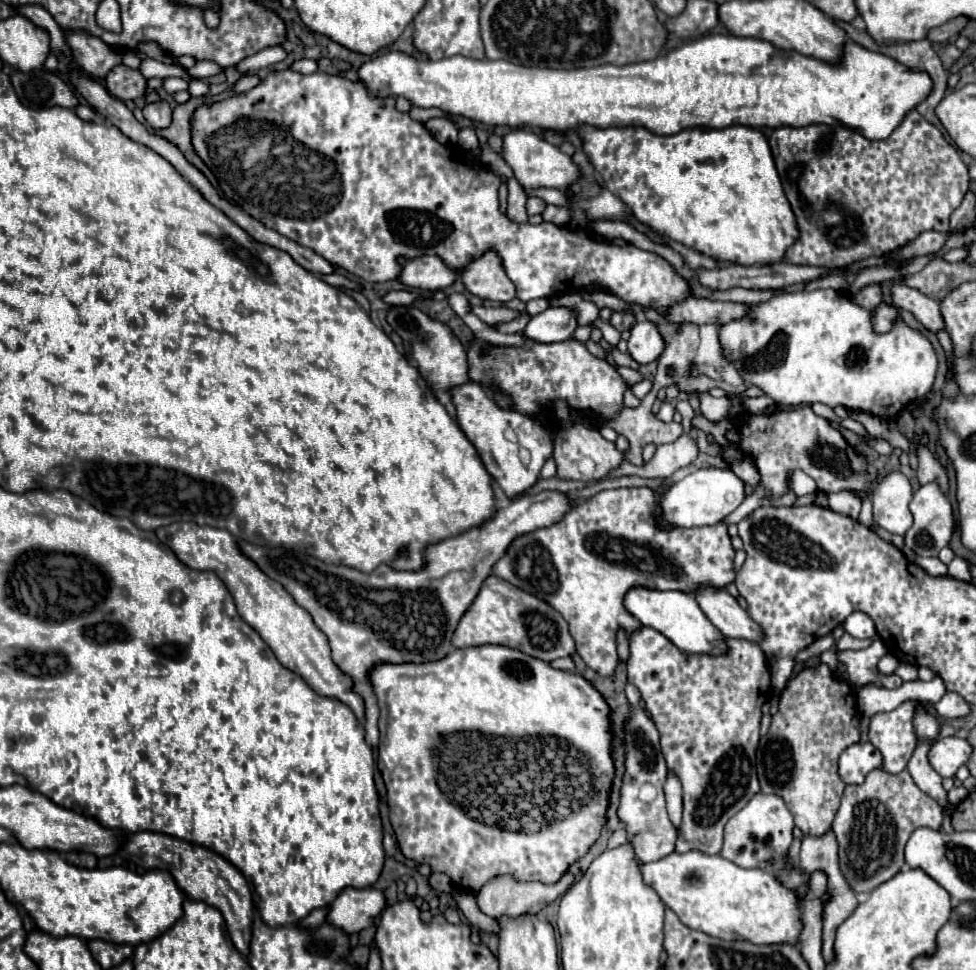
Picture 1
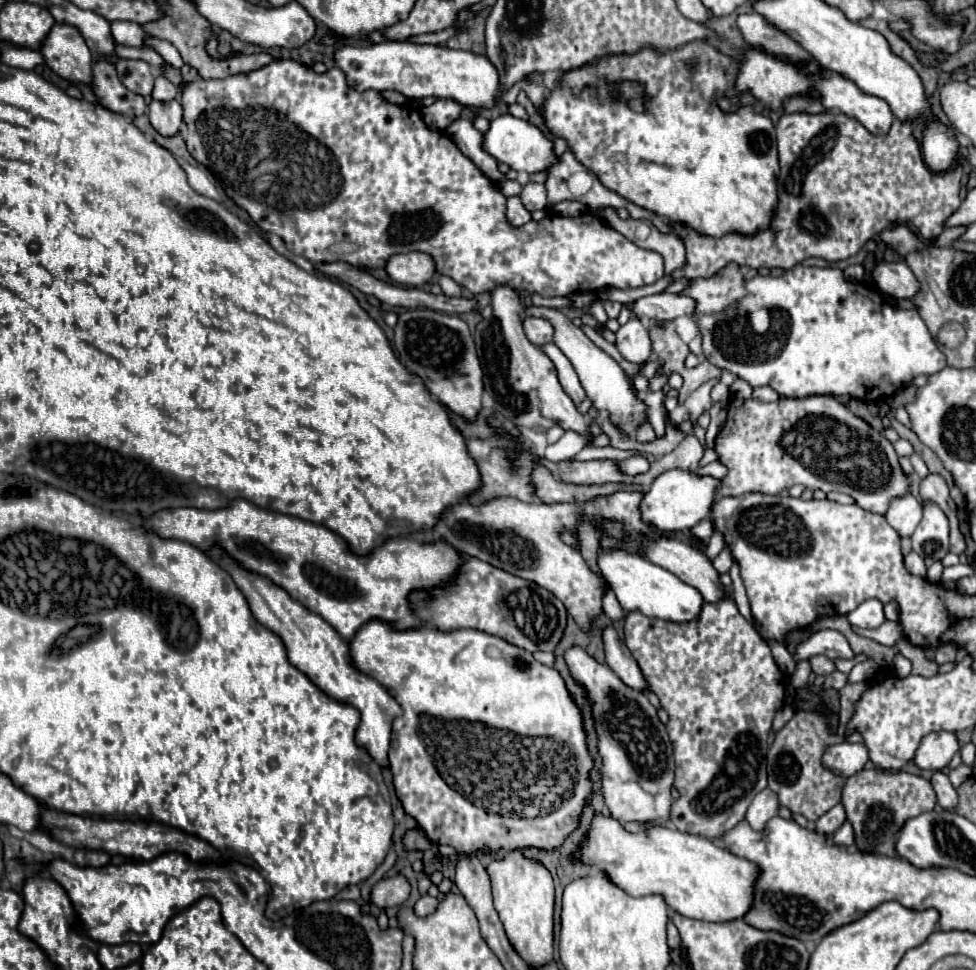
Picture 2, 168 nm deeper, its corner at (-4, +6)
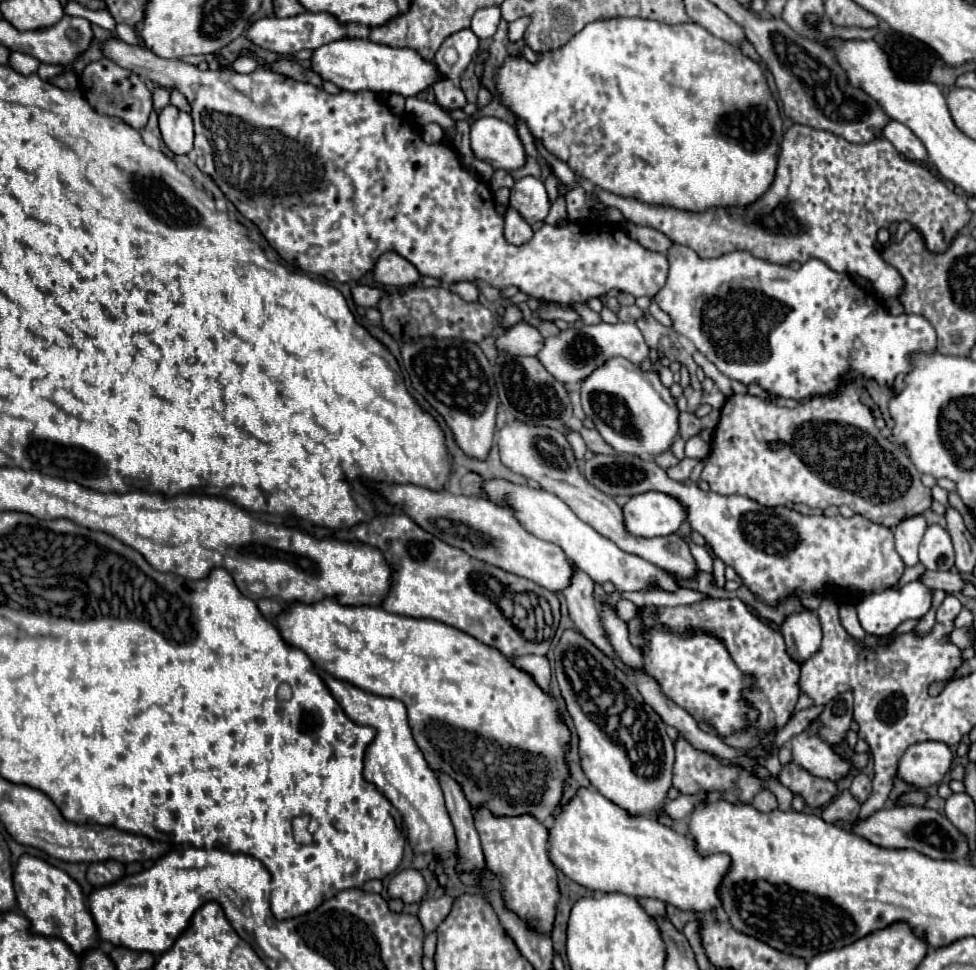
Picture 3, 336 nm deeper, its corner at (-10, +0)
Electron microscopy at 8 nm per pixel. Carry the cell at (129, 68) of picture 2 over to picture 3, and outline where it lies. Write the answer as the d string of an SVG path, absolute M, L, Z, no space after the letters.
M156 87L152 91L152 99L154 99L154 109L160 113L170 103L170 91L164 87Z

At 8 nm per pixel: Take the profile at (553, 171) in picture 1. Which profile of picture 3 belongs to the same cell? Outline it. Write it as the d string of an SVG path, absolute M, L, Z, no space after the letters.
M478 117L470 125L470 149L474 151L476 159L490 163L494 169L506 169L514 171L520 169L526 163L526 151L522 147L522 141L518 139L516 129L496 117Z

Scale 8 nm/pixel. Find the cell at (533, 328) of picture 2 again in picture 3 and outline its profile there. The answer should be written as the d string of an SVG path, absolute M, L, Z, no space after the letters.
M520 321L496 339L496 349L512 357L524 357L536 355L536 351L540 351L540 343L544 343L544 337L538 333L538 329Z

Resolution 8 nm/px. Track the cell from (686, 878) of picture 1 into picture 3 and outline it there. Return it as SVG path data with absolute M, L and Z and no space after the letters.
M580 787L570 801L558 805L552 817L554 825L548 831L550 861L578 885L602 893L618 891L632 897L654 897L664 903L672 903L682 911L704 911L704 907L720 909L716 883L720 883L720 875L728 871L728 855L698 855L692 839L678 835L674 829L658 823L652 815L630 815L594 787Z

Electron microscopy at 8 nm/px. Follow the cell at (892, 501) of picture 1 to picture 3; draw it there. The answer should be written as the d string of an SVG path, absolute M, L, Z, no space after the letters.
M916 515L912 519L904 519L904 523L894 527L894 539L896 539L896 551L906 567L918 565L918 545L926 531L928 523L924 515Z

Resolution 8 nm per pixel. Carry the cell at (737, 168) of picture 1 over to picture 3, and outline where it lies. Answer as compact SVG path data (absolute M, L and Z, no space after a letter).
M642 17L598 19L584 25L584 29L578 31L566 45L540 53L536 63L530 63L518 49L514 49L512 55L508 55L498 67L494 81L500 103L528 125L532 135L542 141L546 151L568 163L578 177L584 177L592 185L604 187L606 191L616 191L616 195L636 195L636 199L648 199L648 203L676 203L676 207L704 211L704 207L734 207L752 203L756 195L762 195L770 187L776 175L776 159L782 143L782 119L762 67L748 59L740 47L714 37L698 23L666 25Z

